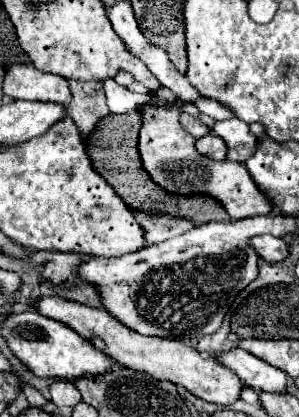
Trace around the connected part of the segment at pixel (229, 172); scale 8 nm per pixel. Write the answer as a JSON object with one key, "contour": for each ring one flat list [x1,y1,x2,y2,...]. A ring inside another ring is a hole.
{"contour":[[166,87,156,89,152,93,160,101,166,101,166,105,140,105,138,111,142,115,142,127,138,135,138,151,142,159,144,171,154,179,158,187,172,195,212,195,212,199,220,199,220,205,228,211,232,219,244,219,244,217,254,217,254,215,268,215,272,211,272,205,264,197,264,193,258,191,254,181,248,175,248,169,244,163,236,161,214,161,208,159,206,155,200,155,196,151,196,139,180,127,180,115,182,111,178,109,178,99,172,91]]}

